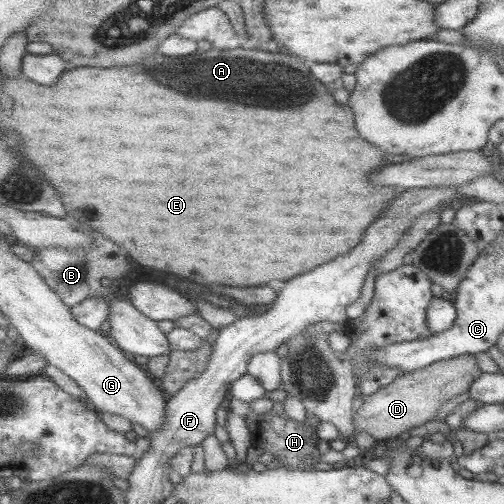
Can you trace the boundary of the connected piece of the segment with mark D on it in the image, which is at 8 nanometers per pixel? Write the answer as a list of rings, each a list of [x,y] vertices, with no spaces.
[[[464,354],[436,362],[410,374],[399,375],[389,386],[364,397],[363,404],[354,413],[358,432],[367,432],[375,439],[385,440],[396,438],[405,431],[409,433],[409,430],[427,424],[429,420],[437,418],[445,402],[461,396],[463,392],[468,392],[475,379],[482,376],[484,372],[482,366],[478,364],[477,355]]]

